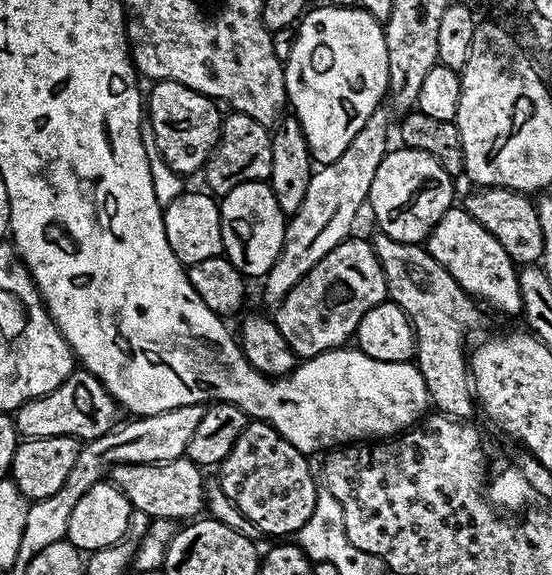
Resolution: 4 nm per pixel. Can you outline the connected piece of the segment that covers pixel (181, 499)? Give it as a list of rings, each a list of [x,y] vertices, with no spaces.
[[[185,455],[160,463],[124,463],[112,465],[108,470],[110,484],[128,499],[135,514],[143,513],[146,519],[186,523],[197,518],[207,504],[207,482],[202,482],[203,470]]]

